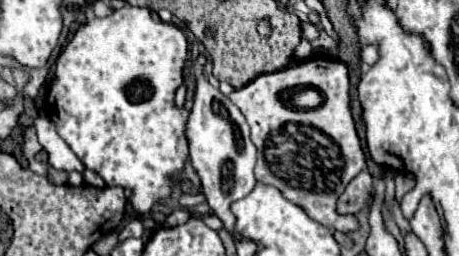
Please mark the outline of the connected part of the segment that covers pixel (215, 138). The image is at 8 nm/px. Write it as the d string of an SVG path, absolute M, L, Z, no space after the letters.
M199 54L193 62L193 76L197 80L197 86L193 106L185 124L185 134L189 140L189 160L201 178L203 194L207 196L213 214L223 222L225 230L233 230L235 216L231 214L229 206L231 202L247 196L255 186L253 168L257 160L257 148L249 138L249 124L239 108L203 78L205 62L205 54Z

